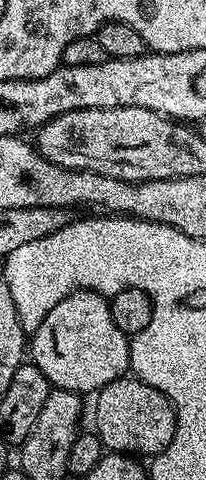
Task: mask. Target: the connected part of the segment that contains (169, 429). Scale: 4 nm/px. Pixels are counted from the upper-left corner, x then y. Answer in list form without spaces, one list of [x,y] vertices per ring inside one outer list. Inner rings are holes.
[[[127,375],[116,378],[99,389],[93,401],[93,428],[107,450],[129,455],[157,455],[172,443],[172,435],[176,431],[174,404],[139,377]]]

